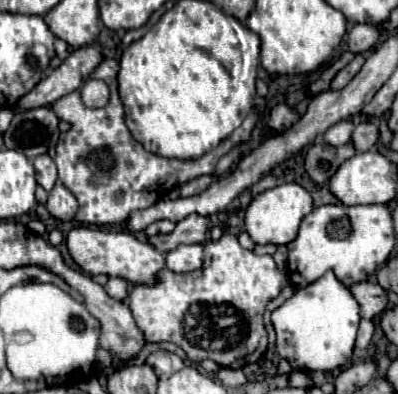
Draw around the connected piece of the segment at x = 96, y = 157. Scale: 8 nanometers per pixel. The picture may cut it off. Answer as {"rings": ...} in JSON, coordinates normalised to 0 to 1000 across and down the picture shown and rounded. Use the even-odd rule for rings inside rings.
{"rings":[[[259,150],[249,170],[229,185],[229,201],[264,206],[274,221],[274,256],[254,277],[224,277],[214,272],[204,236],[173,236],[138,256],[128,277],[153,307],[168,307],[178,317],[173,332],[153,338],[143,363],[143,393],[138,419],[148,429],[153,464],[193,500],[198,510],[198,541],[188,556],[198,566],[234,566],[234,571],[269,571],[269,566],[309,566],[329,536],[364,530],[384,520],[389,510],[410,505],[425,480],[455,475],[460,464],[495,454],[505,444],[535,439],[545,409],[575,388],[580,378],[608,360],[623,360],[631,345],[621,325],[595,325],[575,353],[555,358],[530,388],[515,388],[500,404],[485,409],[455,409],[455,404],[415,404],[399,393],[384,393],[364,383],[319,332],[319,317],[309,307],[309,261],[294,236],[294,180],[299,160],[289,150]],[[309,490],[304,510],[289,510],[289,495]]]}

